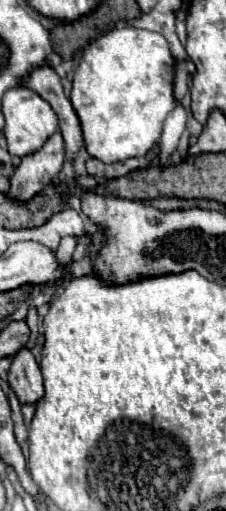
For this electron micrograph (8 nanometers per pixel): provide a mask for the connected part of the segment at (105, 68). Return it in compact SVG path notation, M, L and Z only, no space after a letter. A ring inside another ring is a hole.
M116 27L94 39L74 73L70 101L80 117L86 149L104 163L144 157L158 141L164 119L176 109L174 57L160 33Z

